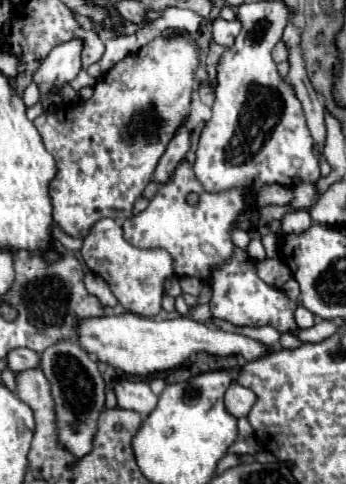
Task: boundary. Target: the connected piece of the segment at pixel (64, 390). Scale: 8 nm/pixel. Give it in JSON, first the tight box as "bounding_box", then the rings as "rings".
{"bounding_box":[41,342,107,458],"rings":[[[59,342],[41,354],[41,370],[53,386],[59,440],[69,452],[81,458],[93,448],[93,436],[97,432],[97,416],[105,406],[107,384],[101,376],[99,364],[89,360],[89,356],[83,352],[79,344]]]}

